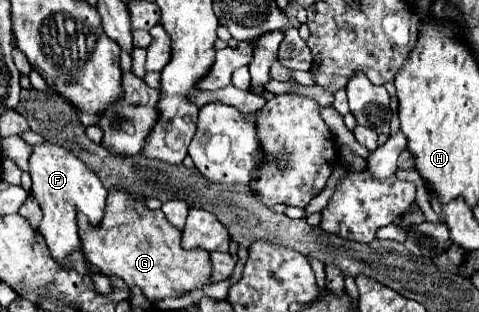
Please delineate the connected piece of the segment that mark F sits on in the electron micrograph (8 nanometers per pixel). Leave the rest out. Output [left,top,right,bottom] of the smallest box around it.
[29,142,107,272]

